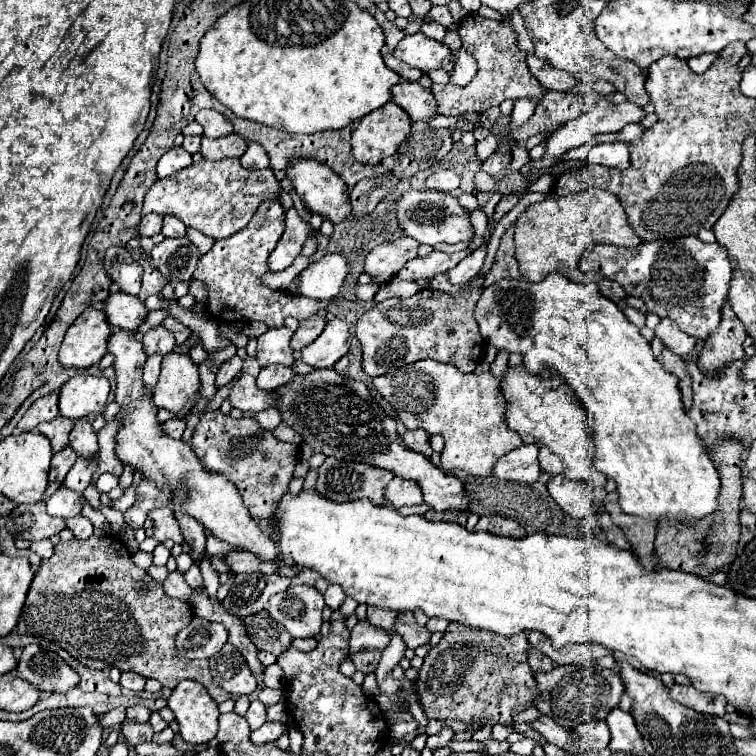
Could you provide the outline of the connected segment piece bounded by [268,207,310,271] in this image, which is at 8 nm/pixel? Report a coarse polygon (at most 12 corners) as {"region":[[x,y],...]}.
{"region":[[292,207],[286,229],[270,255],[270,271],[286,269],[310,235],[308,223]]}

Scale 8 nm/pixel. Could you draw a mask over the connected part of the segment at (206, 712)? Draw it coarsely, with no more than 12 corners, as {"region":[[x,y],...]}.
{"region":[[196,681],[168,697],[180,735],[192,745],[218,733],[218,703]]}

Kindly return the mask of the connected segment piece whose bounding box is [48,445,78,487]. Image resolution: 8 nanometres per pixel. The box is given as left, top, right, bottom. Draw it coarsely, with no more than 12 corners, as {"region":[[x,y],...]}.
{"region":[[68,445],[54,453],[48,485],[64,481],[76,463],[76,451]]}

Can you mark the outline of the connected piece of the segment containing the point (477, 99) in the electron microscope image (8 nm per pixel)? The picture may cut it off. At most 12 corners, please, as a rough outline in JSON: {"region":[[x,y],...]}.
{"region":[[470,13],[458,27],[472,83],[432,85],[438,113],[482,113],[546,89],[506,21]]}

